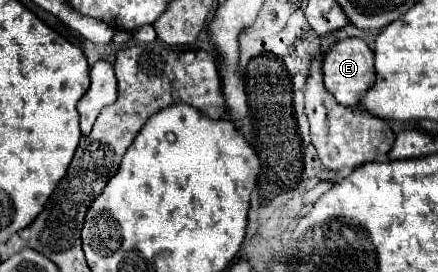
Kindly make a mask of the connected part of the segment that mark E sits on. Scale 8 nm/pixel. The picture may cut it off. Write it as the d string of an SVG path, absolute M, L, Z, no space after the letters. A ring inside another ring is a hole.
M347 38L329 48L323 60L323 74L325 74L325 88L335 96L335 100L343 106L355 108L361 102L361 96L373 86L375 82L375 66L373 66L373 52L361 38Z

